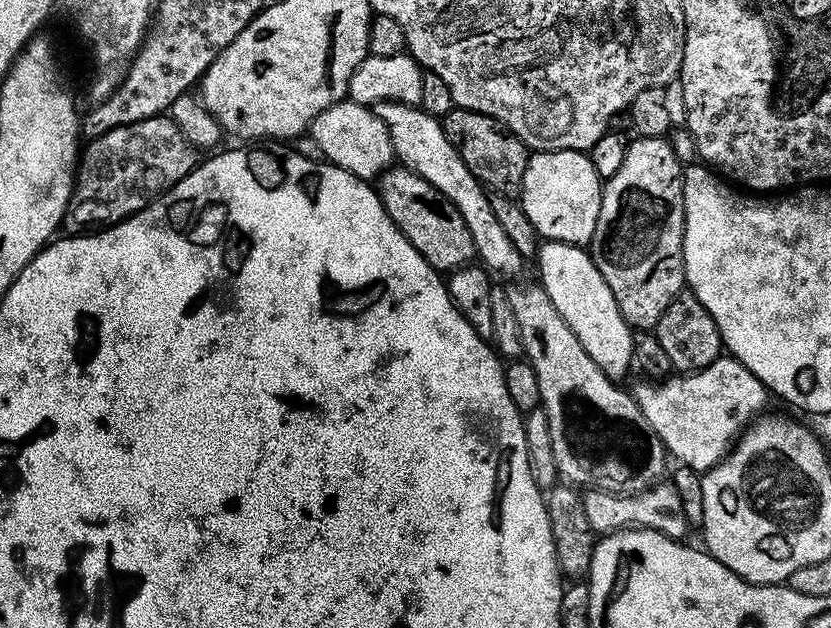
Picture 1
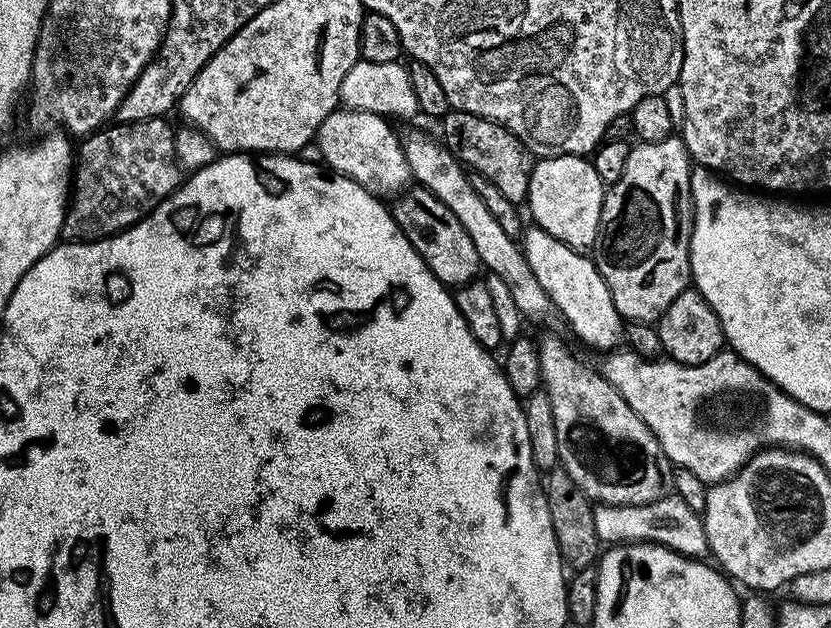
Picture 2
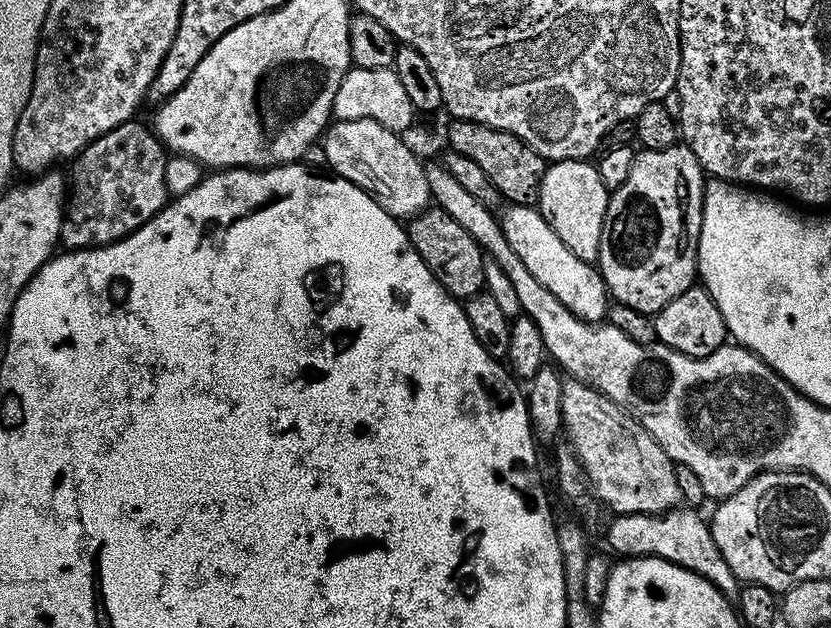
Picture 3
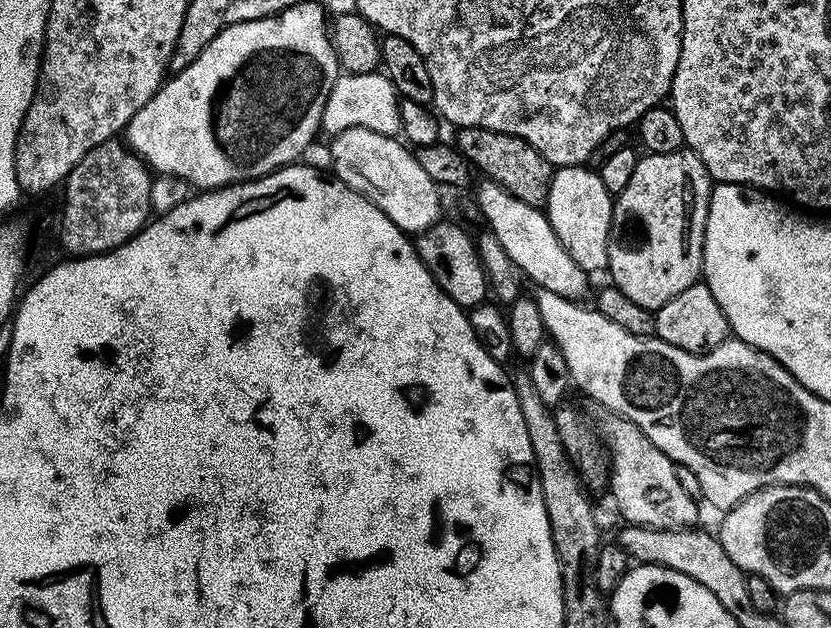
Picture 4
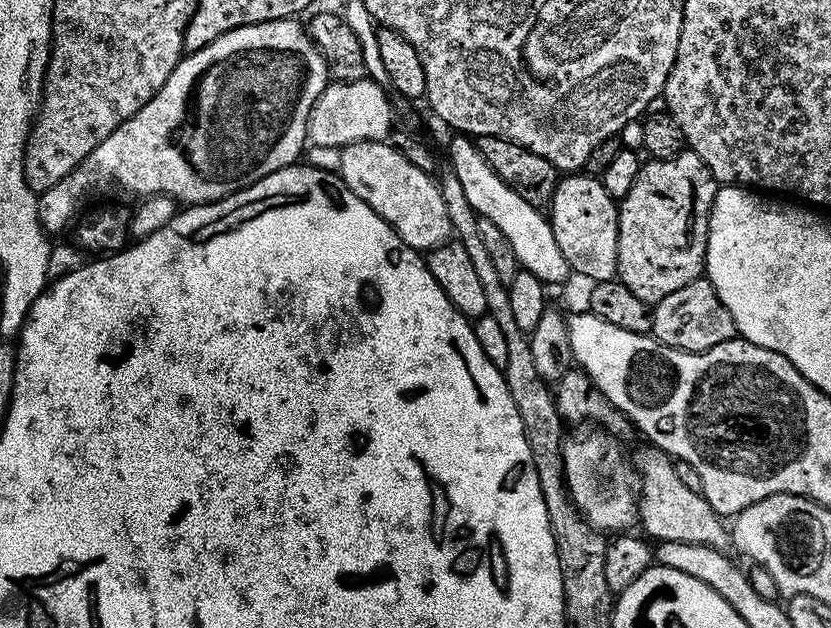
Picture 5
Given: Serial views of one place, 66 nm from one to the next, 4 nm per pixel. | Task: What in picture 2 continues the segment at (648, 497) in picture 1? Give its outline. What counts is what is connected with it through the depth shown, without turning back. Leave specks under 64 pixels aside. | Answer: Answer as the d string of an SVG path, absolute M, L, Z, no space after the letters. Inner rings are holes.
M665 494L654 502L638 506L629 504L596 504L594 507L594 531L601 545L660 544L683 556L704 558L709 555L708 535L704 529L704 517L690 510L686 502L675 494Z

